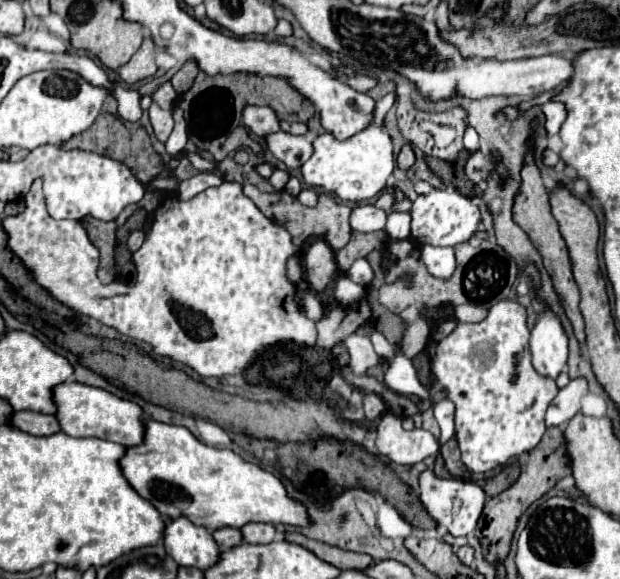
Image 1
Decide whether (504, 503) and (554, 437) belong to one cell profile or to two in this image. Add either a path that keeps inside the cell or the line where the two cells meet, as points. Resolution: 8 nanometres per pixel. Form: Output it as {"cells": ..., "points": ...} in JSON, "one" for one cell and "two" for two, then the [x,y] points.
{"cells":"one","points":[[533,465]]}

